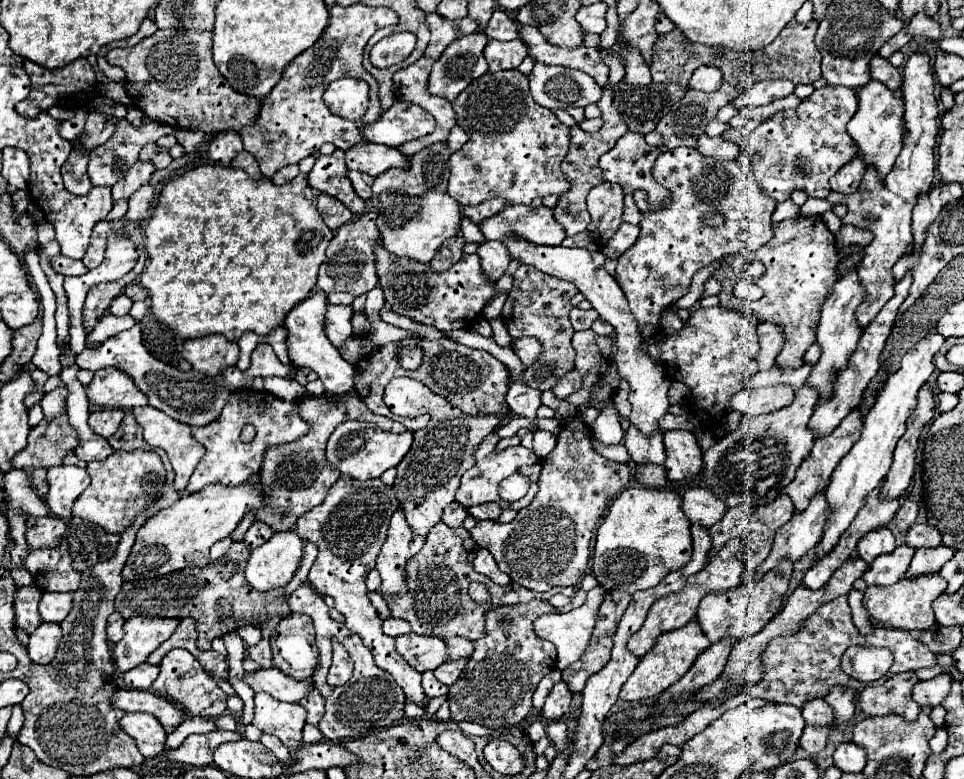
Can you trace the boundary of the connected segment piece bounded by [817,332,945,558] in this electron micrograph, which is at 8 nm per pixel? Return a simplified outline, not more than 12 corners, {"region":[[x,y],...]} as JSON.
{"region":[[919,340],[865,416],[827,486],[825,556],[885,478],[945,342]]}

